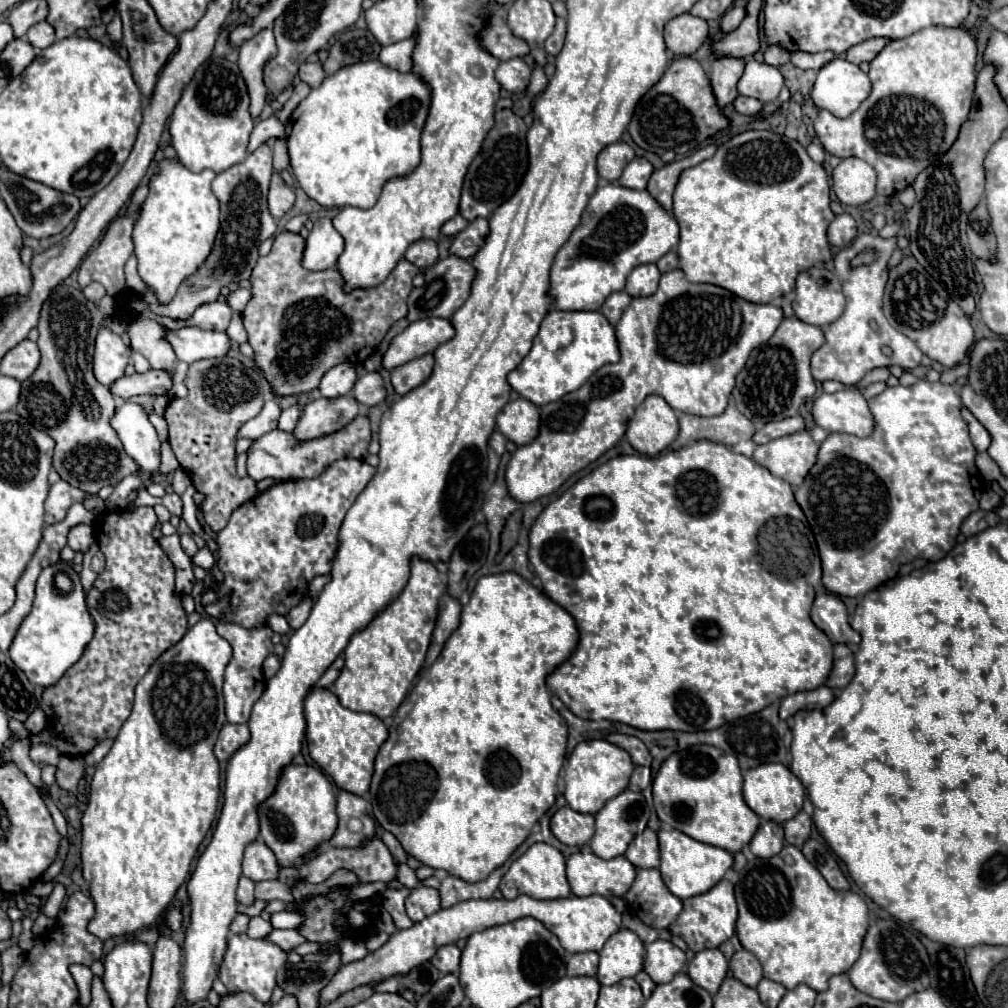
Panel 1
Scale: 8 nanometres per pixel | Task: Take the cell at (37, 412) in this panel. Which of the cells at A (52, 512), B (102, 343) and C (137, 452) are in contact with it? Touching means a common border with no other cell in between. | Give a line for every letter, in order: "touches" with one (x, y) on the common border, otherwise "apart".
A: touches (76, 487)
B: touches (92, 361)
C: touches (120, 440)

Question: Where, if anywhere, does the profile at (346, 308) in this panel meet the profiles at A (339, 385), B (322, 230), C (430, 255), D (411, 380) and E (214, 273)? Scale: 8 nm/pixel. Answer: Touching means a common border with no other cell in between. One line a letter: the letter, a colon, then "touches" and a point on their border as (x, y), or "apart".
A: touches (331, 368)
B: touches (309, 268)
C: touches (412, 263)
D: apart
E: touches (253, 268)

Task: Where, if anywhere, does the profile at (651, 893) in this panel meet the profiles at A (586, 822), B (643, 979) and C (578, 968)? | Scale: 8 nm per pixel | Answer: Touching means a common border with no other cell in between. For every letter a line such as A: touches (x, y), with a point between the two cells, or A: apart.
A: apart
B: apart
C: apart

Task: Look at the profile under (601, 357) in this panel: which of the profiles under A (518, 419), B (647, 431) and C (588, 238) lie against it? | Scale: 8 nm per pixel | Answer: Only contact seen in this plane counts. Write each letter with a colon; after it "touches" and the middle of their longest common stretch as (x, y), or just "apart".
A: touches (531, 401)
B: apart
C: touches (575, 310)

